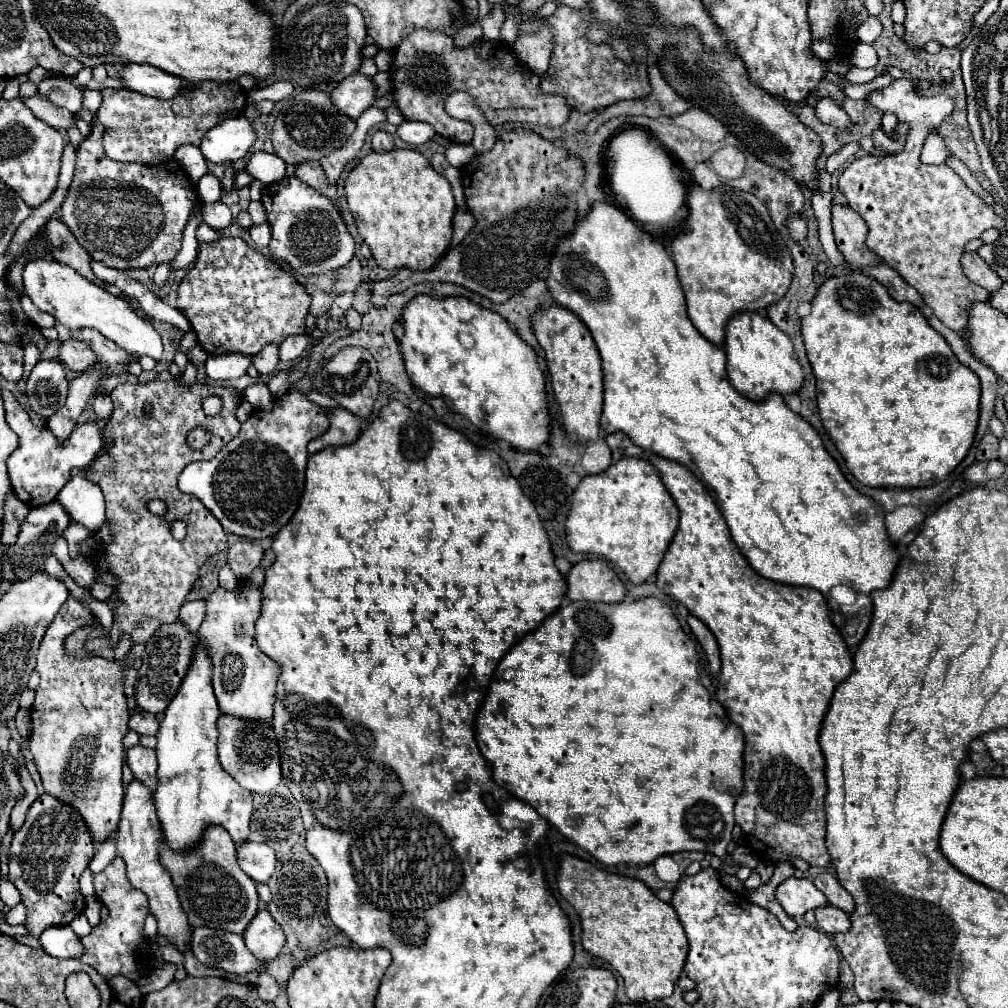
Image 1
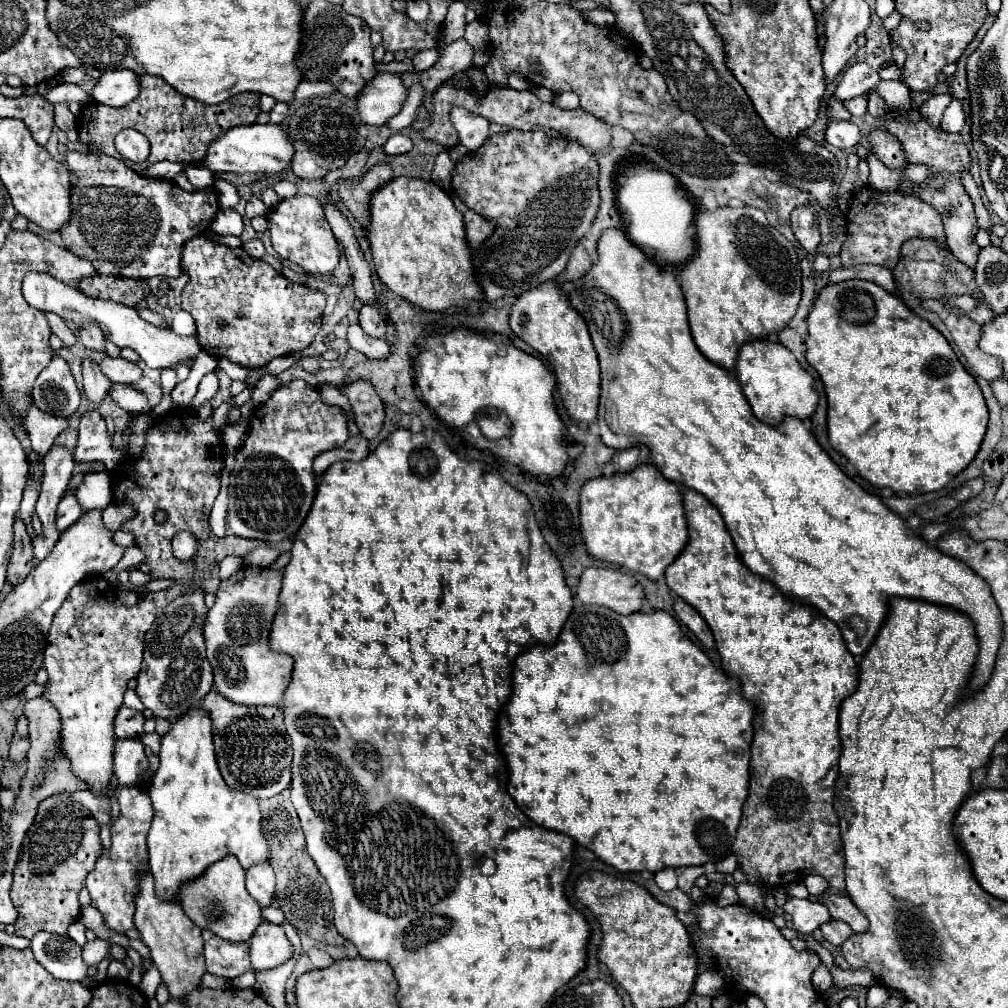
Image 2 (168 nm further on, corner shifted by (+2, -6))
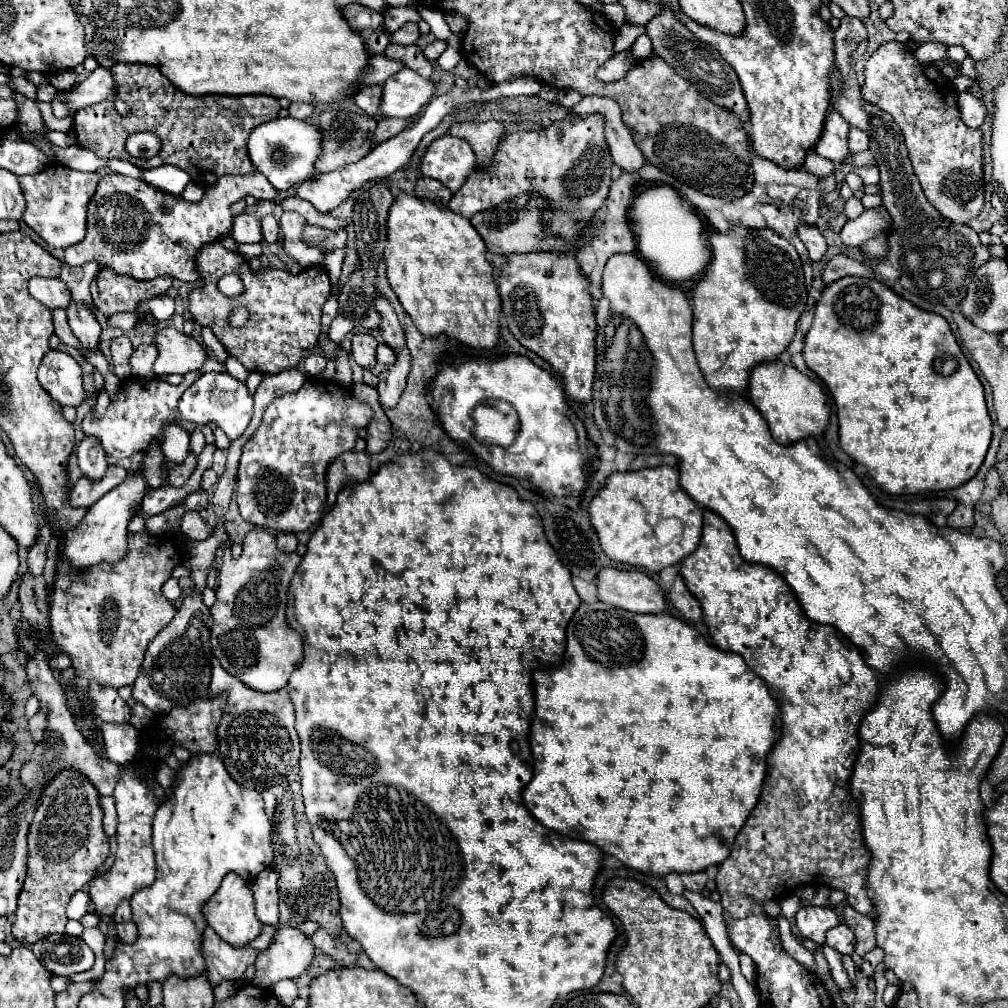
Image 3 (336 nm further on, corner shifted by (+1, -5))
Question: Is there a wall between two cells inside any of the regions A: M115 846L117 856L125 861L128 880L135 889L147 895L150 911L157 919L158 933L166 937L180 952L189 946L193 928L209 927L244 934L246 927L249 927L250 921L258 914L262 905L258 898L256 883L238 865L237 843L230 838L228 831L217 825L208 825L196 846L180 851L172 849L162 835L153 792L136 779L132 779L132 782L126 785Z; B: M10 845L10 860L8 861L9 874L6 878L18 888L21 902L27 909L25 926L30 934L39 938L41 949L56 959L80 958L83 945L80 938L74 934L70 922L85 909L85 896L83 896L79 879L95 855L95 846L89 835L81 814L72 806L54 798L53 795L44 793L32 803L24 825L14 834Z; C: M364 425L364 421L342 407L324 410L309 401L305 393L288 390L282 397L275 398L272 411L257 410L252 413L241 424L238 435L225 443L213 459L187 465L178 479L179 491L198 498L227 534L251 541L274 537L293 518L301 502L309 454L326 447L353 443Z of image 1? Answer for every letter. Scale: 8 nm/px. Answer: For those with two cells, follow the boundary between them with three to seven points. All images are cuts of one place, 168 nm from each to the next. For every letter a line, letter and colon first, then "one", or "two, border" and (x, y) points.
A: two, border (162, 835), (158, 844), (158, 862), (167, 872), (175, 886), (181, 909), (192, 928)
B: two, border (68, 925), (49, 926), (39, 937)
C: two, border (324, 410), (328, 425), (320, 436), (316, 436), (307, 443), (306, 448), (309, 453)

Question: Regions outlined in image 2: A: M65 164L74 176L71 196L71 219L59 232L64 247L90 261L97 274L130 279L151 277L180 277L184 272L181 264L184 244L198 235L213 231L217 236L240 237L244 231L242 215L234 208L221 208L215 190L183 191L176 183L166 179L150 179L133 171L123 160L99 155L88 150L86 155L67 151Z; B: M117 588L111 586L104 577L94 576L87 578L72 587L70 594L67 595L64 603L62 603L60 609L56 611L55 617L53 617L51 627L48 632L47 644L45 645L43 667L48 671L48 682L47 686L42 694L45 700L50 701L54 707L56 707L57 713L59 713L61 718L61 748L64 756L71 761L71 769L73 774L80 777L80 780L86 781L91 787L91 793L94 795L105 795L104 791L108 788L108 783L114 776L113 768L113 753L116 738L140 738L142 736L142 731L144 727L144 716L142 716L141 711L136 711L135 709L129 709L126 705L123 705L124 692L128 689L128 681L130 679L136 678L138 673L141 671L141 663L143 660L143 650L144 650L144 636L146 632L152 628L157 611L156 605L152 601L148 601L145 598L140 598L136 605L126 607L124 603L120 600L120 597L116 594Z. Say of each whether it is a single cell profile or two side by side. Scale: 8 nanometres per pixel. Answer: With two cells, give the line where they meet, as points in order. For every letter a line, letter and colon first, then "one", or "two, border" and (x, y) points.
A: two, border (221, 208), (209, 224), (210, 230)
B: two, border (122, 704), (115, 713), (113, 720), (113, 732), (116, 737)

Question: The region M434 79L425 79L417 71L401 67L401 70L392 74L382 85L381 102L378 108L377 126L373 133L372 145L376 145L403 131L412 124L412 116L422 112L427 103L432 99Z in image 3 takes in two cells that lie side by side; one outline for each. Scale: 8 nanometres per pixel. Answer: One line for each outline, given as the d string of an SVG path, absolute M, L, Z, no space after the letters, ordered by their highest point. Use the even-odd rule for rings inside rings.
M401 67L382 85L378 118L412 119L432 99L434 85L434 79L425 79L417 71Z
M377 118L377 126L373 133L372 145L374 146L378 143L385 142L385 140L389 140L389 138L393 138L393 136L399 134L399 132L403 131L410 124L412 124L412 119Z

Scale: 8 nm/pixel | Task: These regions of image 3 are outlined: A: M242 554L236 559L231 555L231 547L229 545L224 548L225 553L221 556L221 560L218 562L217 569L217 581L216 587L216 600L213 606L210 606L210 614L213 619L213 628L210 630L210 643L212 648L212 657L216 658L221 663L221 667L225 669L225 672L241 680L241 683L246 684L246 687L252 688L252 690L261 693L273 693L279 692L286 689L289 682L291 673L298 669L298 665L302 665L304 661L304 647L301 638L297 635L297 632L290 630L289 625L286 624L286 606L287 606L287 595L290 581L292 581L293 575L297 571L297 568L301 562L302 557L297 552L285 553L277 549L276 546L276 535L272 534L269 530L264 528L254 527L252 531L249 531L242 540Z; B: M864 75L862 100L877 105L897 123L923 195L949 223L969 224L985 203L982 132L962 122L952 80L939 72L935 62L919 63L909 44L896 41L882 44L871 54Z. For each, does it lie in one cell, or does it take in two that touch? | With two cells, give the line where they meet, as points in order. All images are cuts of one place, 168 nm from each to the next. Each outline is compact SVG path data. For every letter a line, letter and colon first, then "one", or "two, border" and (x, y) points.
A: one
B: one

